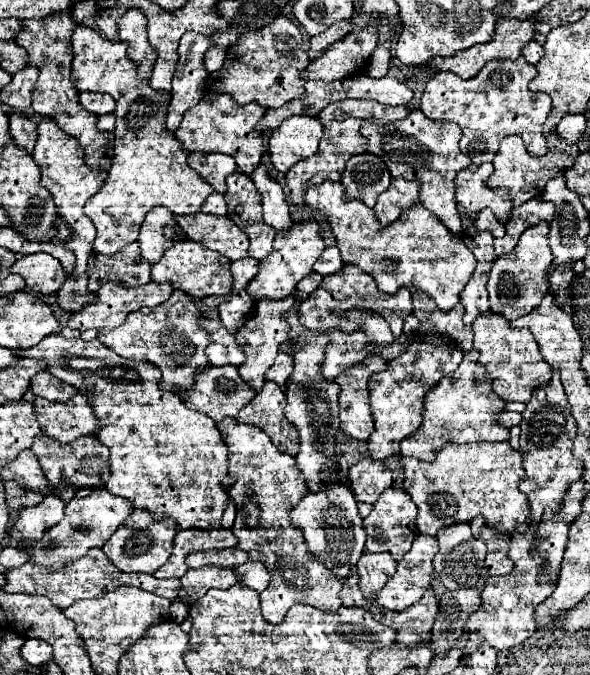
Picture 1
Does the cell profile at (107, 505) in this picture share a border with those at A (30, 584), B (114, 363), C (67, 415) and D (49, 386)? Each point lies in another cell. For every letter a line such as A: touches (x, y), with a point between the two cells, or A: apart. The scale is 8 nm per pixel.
A: touches (63, 566)
B: touches (119, 496)
C: apart
D: apart

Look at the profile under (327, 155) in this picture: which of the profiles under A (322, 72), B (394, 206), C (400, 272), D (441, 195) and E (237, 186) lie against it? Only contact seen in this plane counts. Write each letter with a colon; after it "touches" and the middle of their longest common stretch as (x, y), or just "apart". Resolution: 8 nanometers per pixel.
A: apart
B: apart
C: touches (316, 183)
D: touches (366, 142)
E: apart

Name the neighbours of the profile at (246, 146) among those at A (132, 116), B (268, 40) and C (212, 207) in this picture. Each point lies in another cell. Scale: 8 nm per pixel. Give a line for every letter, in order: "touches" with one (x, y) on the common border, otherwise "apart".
A: touches (180, 142)
B: touches (235, 100)
C: apart

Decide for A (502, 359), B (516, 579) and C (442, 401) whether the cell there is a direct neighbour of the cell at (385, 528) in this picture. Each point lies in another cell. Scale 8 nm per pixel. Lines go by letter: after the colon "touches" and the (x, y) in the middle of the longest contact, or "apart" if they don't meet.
A: apart
B: apart
C: apart

